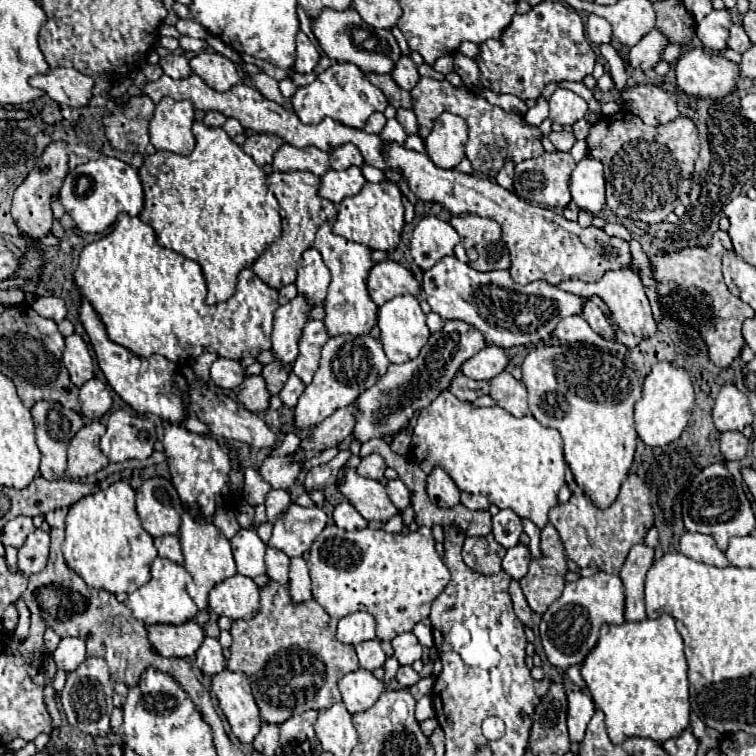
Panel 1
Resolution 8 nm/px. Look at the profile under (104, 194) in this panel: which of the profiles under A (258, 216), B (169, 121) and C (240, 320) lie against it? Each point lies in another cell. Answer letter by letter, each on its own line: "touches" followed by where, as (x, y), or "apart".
A: touches (142, 190)
B: apart
C: touches (126, 214)

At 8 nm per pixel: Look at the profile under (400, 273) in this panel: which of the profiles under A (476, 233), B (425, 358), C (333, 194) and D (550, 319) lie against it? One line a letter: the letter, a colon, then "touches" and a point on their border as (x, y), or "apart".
A: apart
B: apart
C: apart
D: touches (419, 285)

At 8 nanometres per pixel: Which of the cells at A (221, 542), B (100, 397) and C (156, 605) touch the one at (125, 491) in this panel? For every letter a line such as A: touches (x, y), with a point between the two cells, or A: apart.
A: apart
B: apart
C: touches (149, 575)

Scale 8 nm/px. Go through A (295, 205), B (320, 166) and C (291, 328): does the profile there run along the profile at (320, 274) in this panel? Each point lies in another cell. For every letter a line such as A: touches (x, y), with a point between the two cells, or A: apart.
A: touches (299, 261)
B: apart
C: touches (308, 302)

